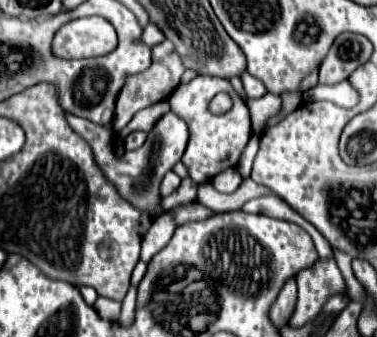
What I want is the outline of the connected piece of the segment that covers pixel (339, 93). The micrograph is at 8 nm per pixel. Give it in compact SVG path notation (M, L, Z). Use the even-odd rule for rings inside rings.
M345 79L335 85L317 85L305 93L305 99L311 101L331 101L339 107L355 107L359 103L359 93L353 89L353 85Z

